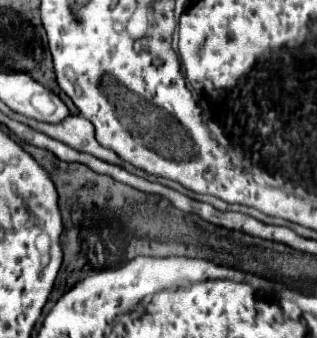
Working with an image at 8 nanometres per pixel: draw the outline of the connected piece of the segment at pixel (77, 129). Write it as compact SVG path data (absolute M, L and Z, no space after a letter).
M70 114L70 116L66 116L62 122L56 122L56 124L32 120L30 126L36 128L36 130L40 130L42 134L48 134L50 138L56 138L56 140L60 140L60 138L66 138L66 140L68 140L68 138L74 138L74 140L70 140L70 146L72 146L74 150L94 154L94 156L100 158L100 160L106 160L106 162L112 162L112 164L120 164L122 168L130 170L130 172L136 174L136 176L150 178L144 170L138 170L138 168L134 168L132 164L128 164L128 162L124 162L122 158L118 158L118 154L116 154L114 150L100 146L100 144L96 142L96 138L94 138L94 126L92 126L84 116L80 116L80 114Z

